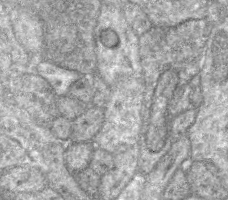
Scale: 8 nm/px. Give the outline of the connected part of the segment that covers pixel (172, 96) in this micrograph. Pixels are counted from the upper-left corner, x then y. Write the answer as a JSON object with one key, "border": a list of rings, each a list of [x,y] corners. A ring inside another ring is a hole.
{"border":[[[187,20],[173,27],[152,26],[139,35],[139,55],[145,84],[142,106],[142,127],[139,134],[138,171],[147,175],[173,144],[171,121],[173,109],[180,98],[181,88],[199,74],[205,46],[212,25],[206,20]]]}

